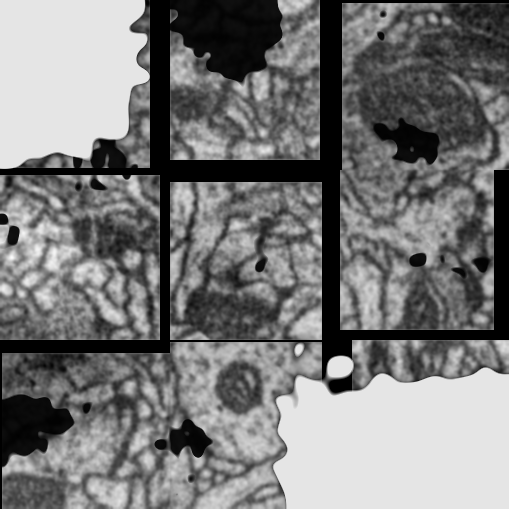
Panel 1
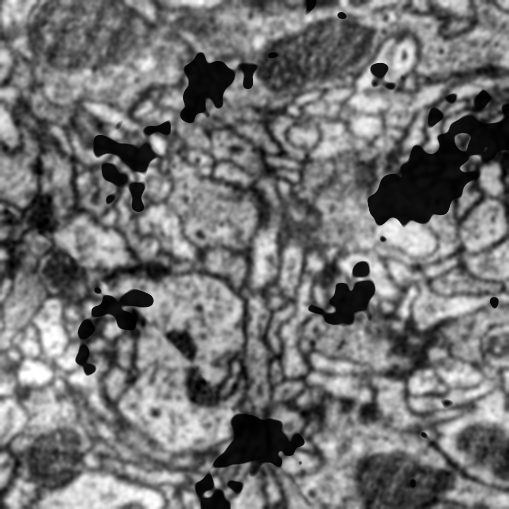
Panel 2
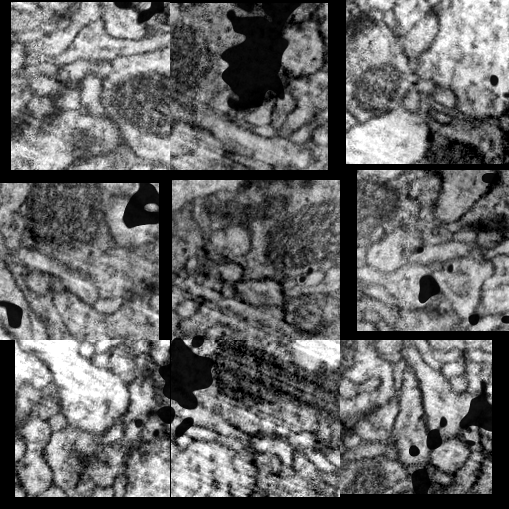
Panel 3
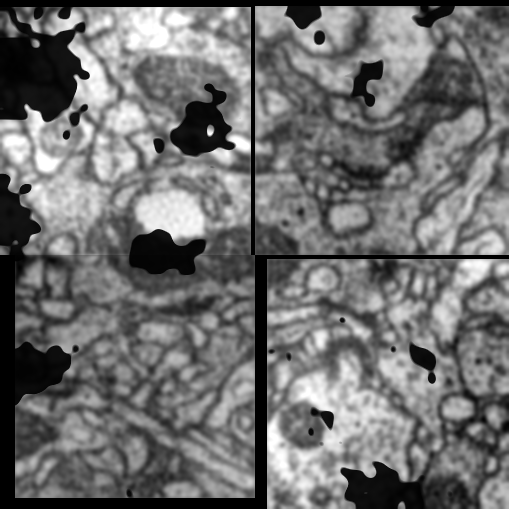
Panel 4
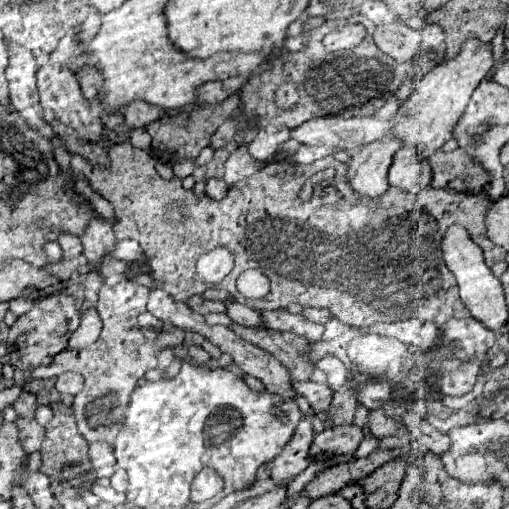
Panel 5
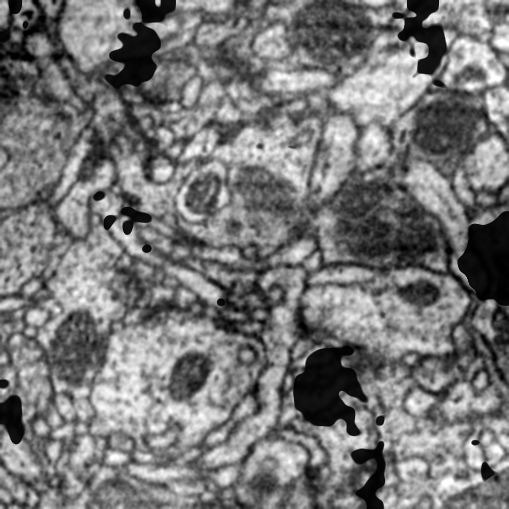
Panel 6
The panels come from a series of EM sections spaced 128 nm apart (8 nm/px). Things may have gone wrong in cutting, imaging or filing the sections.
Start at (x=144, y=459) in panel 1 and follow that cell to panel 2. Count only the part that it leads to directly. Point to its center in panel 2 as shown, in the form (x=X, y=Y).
(x=286, y=391)

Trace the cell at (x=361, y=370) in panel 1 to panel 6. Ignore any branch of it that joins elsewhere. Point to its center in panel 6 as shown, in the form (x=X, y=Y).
(x=176, y=370)

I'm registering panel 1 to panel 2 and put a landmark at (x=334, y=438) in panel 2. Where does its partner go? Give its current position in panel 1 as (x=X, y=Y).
(x=86, y=474)

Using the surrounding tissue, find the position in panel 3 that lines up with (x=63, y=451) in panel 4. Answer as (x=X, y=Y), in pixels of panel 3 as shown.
(x=85, y=112)

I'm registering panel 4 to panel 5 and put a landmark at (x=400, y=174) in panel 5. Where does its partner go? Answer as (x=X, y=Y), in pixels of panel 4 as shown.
(x=129, y=177)

